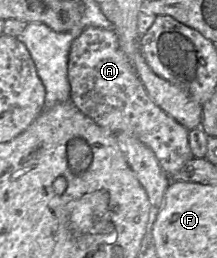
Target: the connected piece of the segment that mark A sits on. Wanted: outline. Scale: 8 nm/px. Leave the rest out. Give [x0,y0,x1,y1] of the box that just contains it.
[68,27,194,177]

